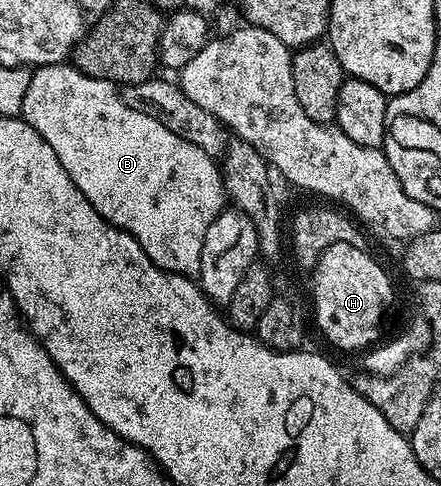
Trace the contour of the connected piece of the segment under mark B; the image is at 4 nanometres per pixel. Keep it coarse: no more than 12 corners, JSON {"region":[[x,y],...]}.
{"region":[[71,64],[21,117],[168,274],[201,268],[216,159]]}

